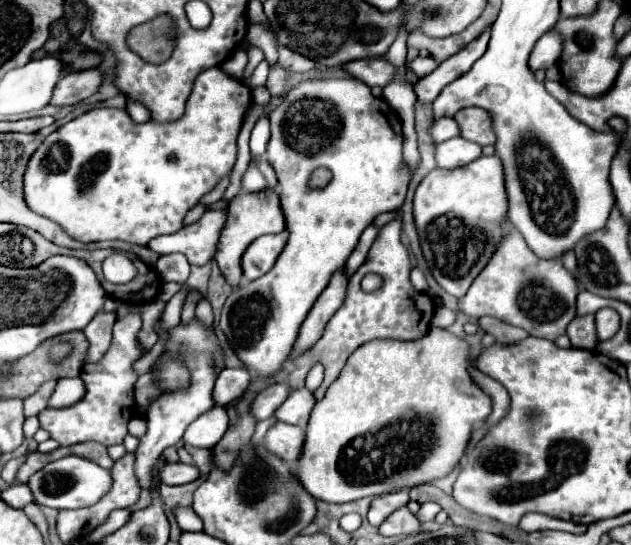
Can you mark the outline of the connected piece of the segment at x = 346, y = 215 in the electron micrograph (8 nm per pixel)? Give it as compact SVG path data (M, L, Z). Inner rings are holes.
M322 78L304 80L294 86L282 100L278 108L270 112L270 142L266 158L278 178L278 196L284 208L288 242L278 256L274 268L258 280L252 280L236 288L224 304L220 328L228 342L234 346L238 358L246 364L252 376L272 376L284 368L292 344L298 336L298 328L304 322L308 310L328 286L334 272L344 268L352 248L356 248L360 234L372 220L382 212L392 212L402 206L406 188L410 182L408 172L404 172L402 156L402 124L396 112L384 98L376 98L360 80L354 78ZM316 168L328 168L332 180L328 186L310 190L308 176Z

